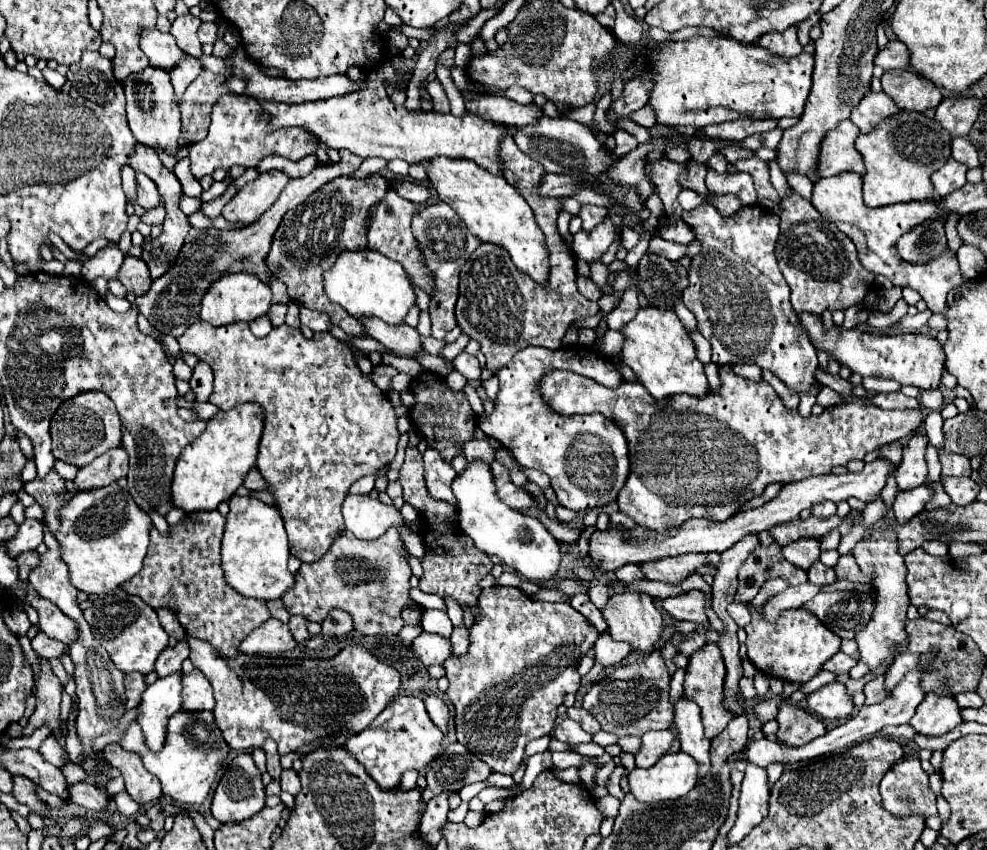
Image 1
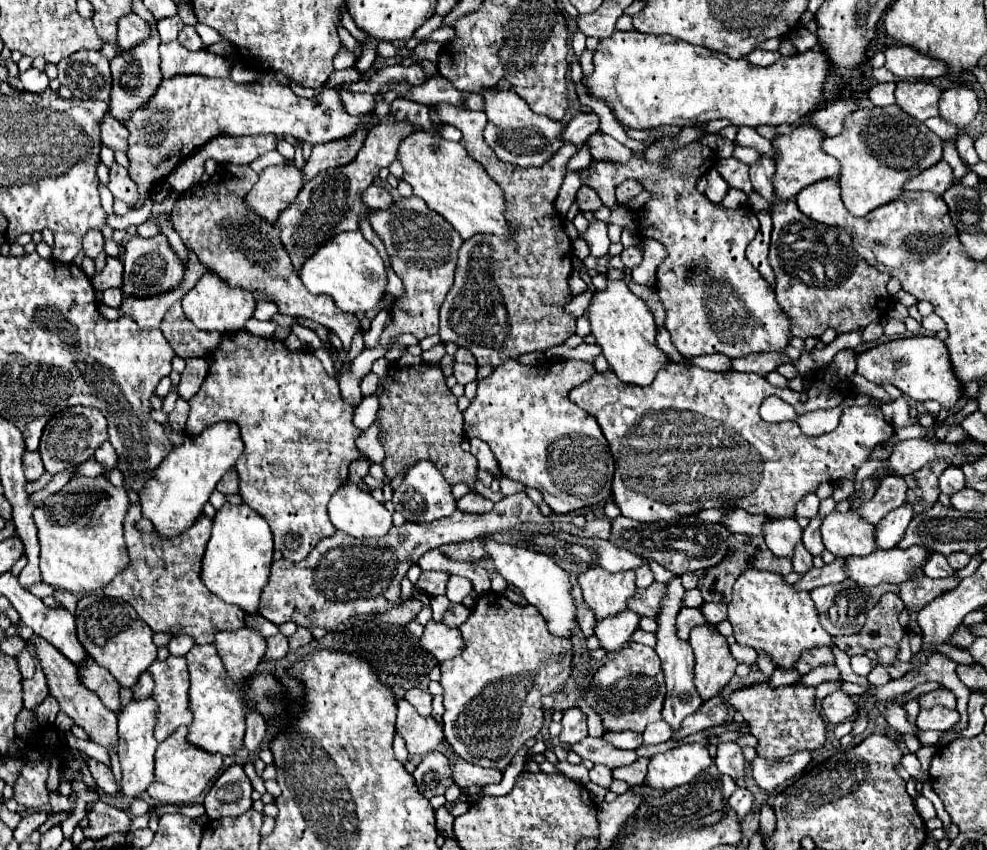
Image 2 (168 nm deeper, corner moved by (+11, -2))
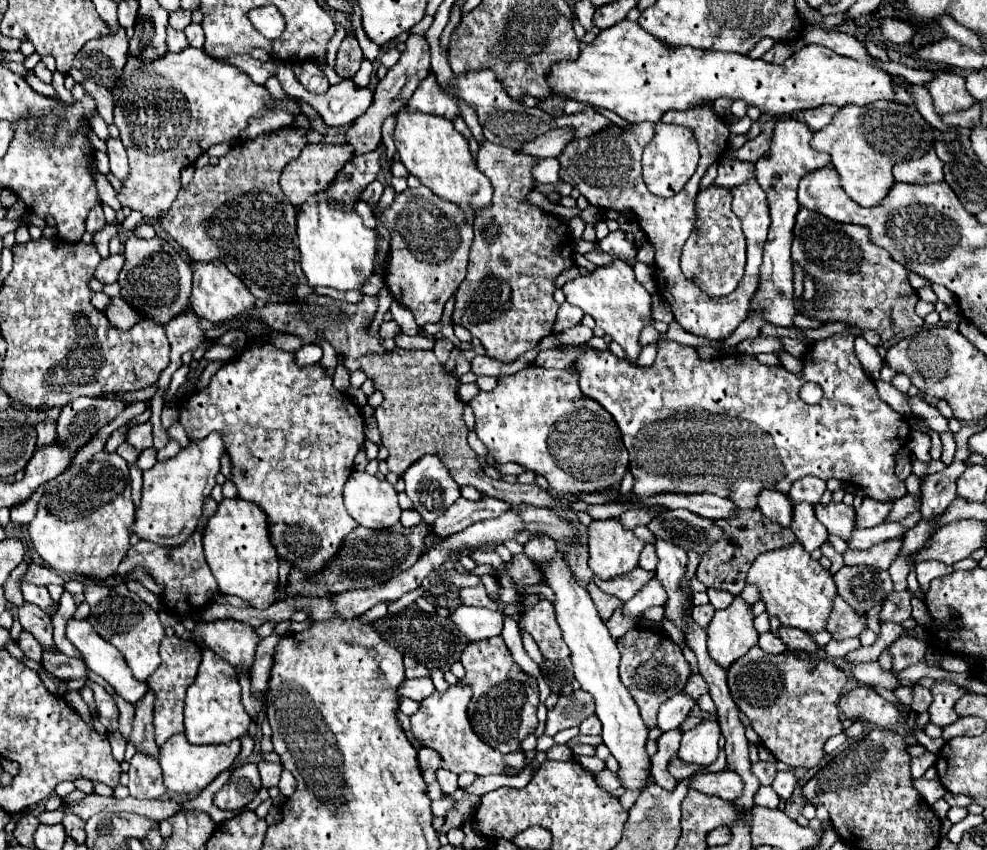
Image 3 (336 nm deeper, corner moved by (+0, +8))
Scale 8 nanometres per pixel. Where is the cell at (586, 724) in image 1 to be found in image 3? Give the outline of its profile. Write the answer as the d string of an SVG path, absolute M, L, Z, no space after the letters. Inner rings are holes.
M590 715L588 719L584 719L584 723L580 725L580 733L582 735L600 735L600 721L596 715Z

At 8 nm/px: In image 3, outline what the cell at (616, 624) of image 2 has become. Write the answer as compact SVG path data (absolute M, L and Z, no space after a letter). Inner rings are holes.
M652 577L630 601L624 603L624 615L626 617L640 617L642 611L646 611L648 607L654 607L654 605L664 605L668 599L666 591L664 591L664 585Z

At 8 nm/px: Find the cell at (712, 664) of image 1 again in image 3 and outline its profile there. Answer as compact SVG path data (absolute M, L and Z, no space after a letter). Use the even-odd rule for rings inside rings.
M736 595L732 605L716 611L708 625L708 653L726 669L756 643L758 631L754 629L752 605Z

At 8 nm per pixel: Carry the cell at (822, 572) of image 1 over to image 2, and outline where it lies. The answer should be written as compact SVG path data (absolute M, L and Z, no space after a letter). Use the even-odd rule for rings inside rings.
M797 545L795 555L793 555L791 561L793 561L795 573L799 573L799 575L803 575L803 573L807 573L809 569L813 569L813 557L811 557L811 553L809 553L803 545Z

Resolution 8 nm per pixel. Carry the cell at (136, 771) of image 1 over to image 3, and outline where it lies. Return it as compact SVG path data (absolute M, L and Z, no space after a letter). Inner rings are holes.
M24 603L22 607L18 607L18 621L26 631L30 631L40 641L42 647L54 647L52 619L40 607Z

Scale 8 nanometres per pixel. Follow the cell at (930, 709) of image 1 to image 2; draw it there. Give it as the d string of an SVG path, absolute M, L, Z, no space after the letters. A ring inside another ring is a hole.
M933 705L929 709L919 709L917 715L917 727L921 731L935 729L935 731L947 731L959 721L959 713L955 709L945 709L943 705Z

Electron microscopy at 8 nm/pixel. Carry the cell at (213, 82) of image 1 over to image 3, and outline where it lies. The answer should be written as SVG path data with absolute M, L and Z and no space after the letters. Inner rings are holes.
M186 47L180 53L166 53L156 61L142 61L128 55L122 75L116 79L114 89L110 91L114 97L114 125L120 129L120 139L128 153L130 173L122 181L122 189L118 191L118 201L134 211L140 211L148 219L156 219L160 211L168 211L172 201L180 191L180 171L192 165L200 153L208 151L216 143L228 143L238 137L240 131L248 125L250 117L256 117L266 107L278 105L292 113L300 113L296 101L276 101L266 87L252 83L252 79L234 65L212 59L204 53L204 49Z

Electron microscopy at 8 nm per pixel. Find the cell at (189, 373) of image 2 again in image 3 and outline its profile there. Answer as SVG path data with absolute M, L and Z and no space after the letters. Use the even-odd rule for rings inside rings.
M212 345L208 349L208 353L204 355L206 361L216 361L216 359L224 359L224 361L230 361L232 355L236 355L236 349L234 347L226 347L226 345Z

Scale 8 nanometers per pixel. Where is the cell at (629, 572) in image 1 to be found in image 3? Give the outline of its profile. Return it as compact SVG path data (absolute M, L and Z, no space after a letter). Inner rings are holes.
M646 543L642 553L640 553L640 567L644 567L646 571L654 571L656 569L656 553L654 553L654 547L652 543Z

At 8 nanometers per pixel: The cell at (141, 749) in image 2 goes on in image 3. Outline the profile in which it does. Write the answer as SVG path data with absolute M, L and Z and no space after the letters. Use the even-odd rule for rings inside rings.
M136 753L130 761L130 795L134 799L160 799L168 789L162 781L162 769L150 755Z

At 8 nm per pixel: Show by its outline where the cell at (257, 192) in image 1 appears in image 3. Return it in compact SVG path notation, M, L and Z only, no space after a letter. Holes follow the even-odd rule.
M308 143L304 147L304 151L300 153L300 157L296 161L292 161L280 175L280 185L282 185L284 195L292 201L294 207L300 207L300 203L304 203L304 199L308 195L324 191L336 179L336 175L342 171L342 167L346 163L350 163L352 155L354 155L354 149L348 145L328 145L328 143L312 145L312 143Z

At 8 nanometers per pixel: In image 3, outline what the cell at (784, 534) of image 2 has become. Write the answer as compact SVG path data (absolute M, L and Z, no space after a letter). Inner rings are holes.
M762 489L758 493L758 509L764 517L772 519L774 523L780 523L782 527L790 527L792 523L792 501L774 489Z

